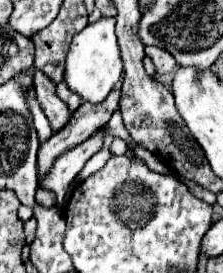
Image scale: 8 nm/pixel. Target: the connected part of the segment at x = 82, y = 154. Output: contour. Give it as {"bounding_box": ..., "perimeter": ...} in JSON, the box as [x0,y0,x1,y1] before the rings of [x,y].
{"bounding_box":[42,130,104,208],"perimeter":[[[98,130],[94,136],[90,136],[86,142],[78,144],[76,148],[70,148],[68,152],[64,152],[54,164],[52,168],[46,172],[46,176],[42,178],[42,188],[44,190],[52,190],[56,194],[58,206],[62,208],[68,198],[70,198],[70,188],[74,178],[80,174],[80,170],[84,168],[84,164],[90,160],[92,154],[96,154],[102,148],[102,138],[104,138],[104,130]]]}

